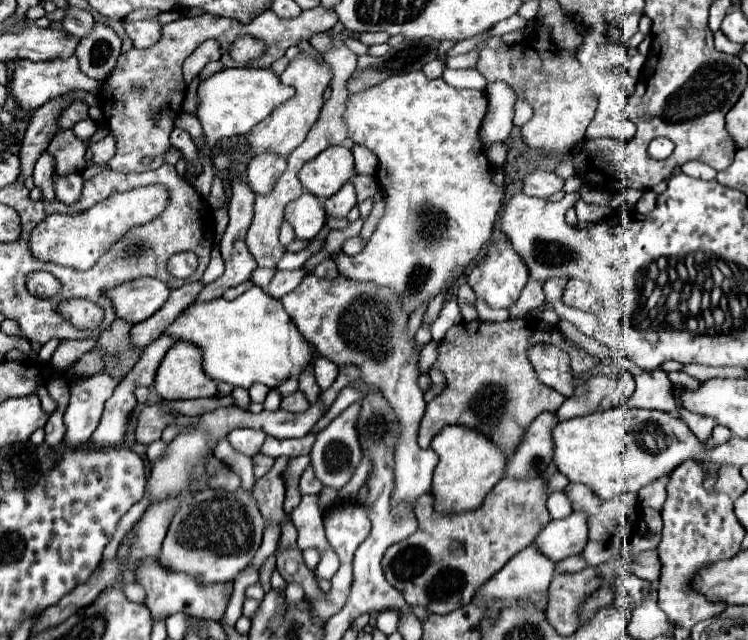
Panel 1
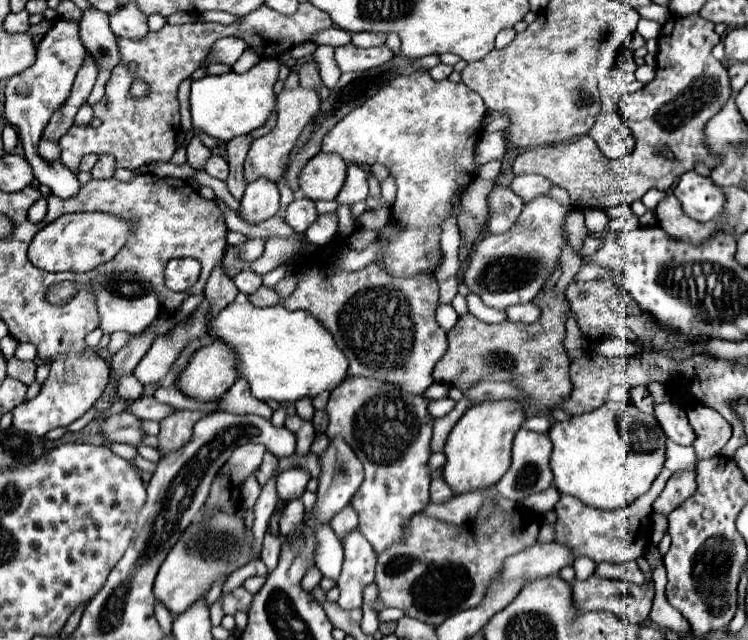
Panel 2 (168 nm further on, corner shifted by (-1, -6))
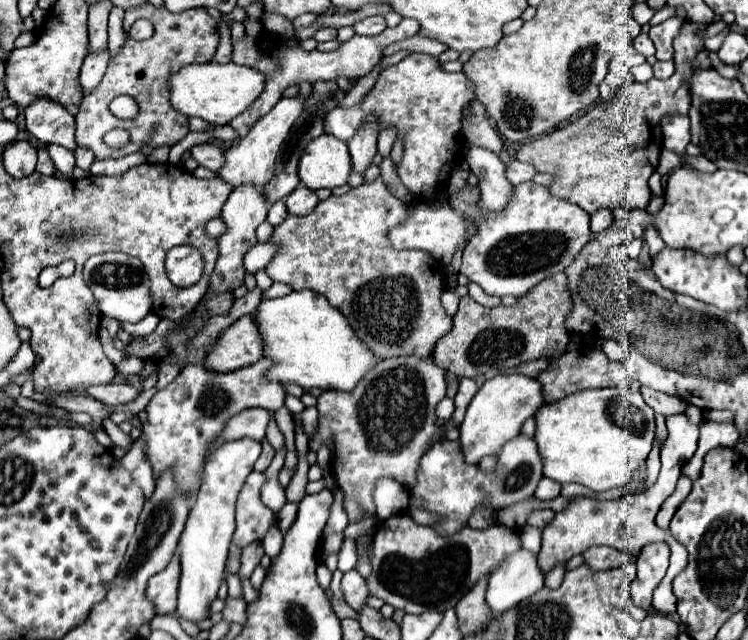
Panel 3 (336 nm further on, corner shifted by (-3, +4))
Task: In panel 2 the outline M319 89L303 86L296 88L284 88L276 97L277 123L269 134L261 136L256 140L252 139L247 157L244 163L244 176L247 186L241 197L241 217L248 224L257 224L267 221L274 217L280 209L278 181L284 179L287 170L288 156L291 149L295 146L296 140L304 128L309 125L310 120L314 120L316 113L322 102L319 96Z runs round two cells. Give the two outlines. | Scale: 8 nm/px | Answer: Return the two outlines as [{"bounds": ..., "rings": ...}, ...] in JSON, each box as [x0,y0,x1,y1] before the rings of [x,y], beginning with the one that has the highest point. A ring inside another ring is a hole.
[{"bounds":[244,85,322,183],"rings":[[[300,85],[296,88],[283,87],[279,96],[276,97],[278,117],[275,127],[269,134],[267,133],[256,140],[252,139],[247,157],[245,157],[244,176],[247,183],[262,177],[274,182],[284,179],[291,149],[295,146],[300,133],[303,133],[310,120],[314,120],[316,113],[319,112],[322,102],[319,93],[319,89],[312,87],[303,88]]]},{"bounds":[241,178,280,224],"rings":[[[259,178],[247,183],[241,197],[241,217],[248,224],[257,224],[274,217],[280,209],[278,182]]]}]

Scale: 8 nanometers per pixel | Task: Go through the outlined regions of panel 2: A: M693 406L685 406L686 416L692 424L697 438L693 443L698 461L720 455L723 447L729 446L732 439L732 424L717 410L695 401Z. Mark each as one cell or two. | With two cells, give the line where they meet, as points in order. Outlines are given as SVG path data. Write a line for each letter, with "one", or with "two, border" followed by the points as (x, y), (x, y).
A: one

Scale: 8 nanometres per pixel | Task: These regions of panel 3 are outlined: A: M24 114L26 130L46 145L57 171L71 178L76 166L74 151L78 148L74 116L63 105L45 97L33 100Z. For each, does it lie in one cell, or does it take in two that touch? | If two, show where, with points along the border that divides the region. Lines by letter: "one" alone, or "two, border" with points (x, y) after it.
A: two, border (46, 145), (48, 143), (58, 144), (73, 151)

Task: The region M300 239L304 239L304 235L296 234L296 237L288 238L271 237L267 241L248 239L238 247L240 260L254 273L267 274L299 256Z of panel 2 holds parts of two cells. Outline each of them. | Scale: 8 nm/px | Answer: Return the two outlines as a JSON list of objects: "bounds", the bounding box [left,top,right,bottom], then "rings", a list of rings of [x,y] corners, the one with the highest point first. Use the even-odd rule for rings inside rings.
[{"bounds":[247,234,304,275],"rings":[[[296,234],[296,237],[268,238],[264,244],[263,255],[258,260],[254,260],[247,268],[259,275],[272,272],[279,265],[299,256],[300,239],[304,239],[304,235]]]},{"bounds":[238,239,265,267],"rings":[[[248,239],[247,242],[239,245],[238,251],[240,260],[247,267],[254,260],[258,260],[263,255],[265,240],[263,239]]]}]

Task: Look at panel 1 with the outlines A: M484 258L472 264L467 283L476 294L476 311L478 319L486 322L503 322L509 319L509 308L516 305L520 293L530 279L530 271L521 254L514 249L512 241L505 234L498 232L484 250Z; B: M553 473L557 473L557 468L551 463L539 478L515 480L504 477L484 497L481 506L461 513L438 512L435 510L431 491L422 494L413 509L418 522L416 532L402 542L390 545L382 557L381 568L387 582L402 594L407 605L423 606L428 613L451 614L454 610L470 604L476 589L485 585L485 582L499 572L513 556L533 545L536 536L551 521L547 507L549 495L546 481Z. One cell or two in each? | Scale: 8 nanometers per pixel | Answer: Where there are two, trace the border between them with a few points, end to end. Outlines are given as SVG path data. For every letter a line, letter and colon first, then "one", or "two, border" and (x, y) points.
A: two, border (476, 297), (483, 299), (491, 307), (508, 309)
B: one

